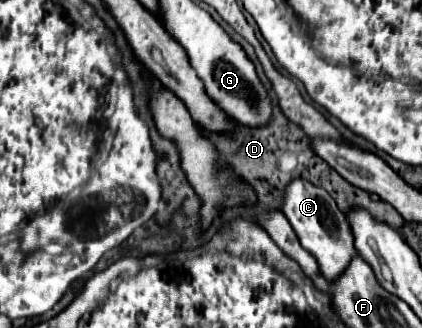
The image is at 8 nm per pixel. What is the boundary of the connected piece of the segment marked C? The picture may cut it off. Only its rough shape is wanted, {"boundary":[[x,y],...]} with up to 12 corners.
{"boundary":[[295,179],[283,213],[325,279],[357,255],[347,215]]}

